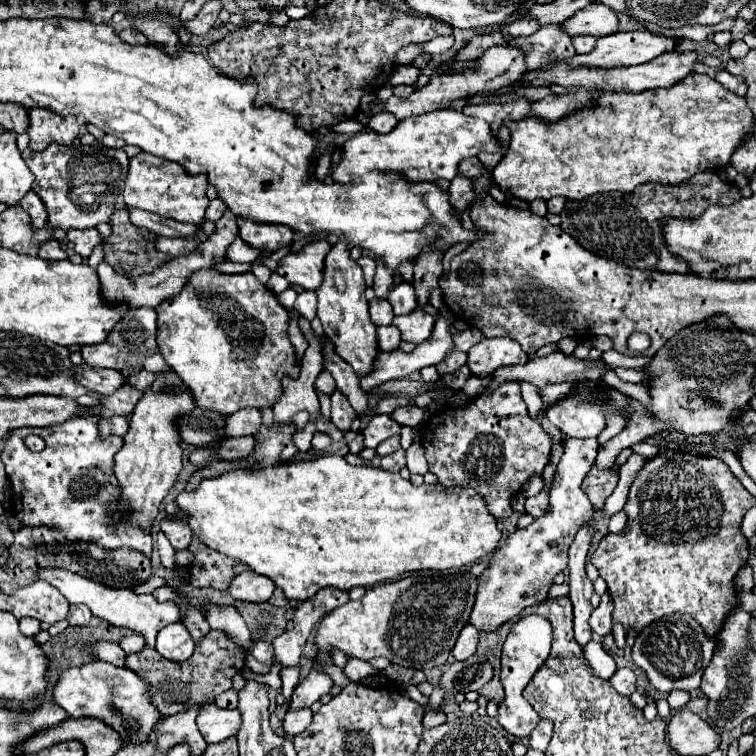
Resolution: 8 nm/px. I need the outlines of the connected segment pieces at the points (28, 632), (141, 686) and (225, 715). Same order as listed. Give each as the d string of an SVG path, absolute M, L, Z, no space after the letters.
M21 618L19 620L19 630L25 636L35 636L39 632L39 622L35 618Z
M89 662L63 670L63 676L53 686L53 698L55 704L67 710L71 718L101 718L119 732L123 742L145 742L145 738L151 734L151 728L161 720L159 712L151 704L147 684L135 672L107 662Z
M207 704L199 708L197 726L207 744L217 744L237 734L241 726L241 714L239 710L225 710L217 704Z

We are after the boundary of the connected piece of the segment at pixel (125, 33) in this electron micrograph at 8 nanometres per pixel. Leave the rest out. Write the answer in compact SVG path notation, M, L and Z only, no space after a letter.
M133 28L121 30L121 32L119 32L119 38L121 38L123 42L127 42L127 44L149 44L147 38L145 38L141 32L133 30Z

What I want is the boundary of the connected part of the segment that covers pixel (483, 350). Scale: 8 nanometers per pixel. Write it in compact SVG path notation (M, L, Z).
M483 338L469 350L467 366L471 374L483 378L493 374L497 368L515 366L527 362L529 356L511 338Z

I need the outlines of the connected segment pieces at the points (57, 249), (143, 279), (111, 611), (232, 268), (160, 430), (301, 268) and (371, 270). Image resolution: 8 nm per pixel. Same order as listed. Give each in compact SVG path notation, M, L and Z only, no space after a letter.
M57 240L45 242L41 246L41 250L39 250L39 256L43 260L67 260L67 254L65 254L65 250L61 250L61 246L59 246Z
M225 210L225 214L215 222L217 226L217 232L213 236L207 238L207 242L203 242L197 252L189 254L189 256L183 256L183 258L175 258L163 266L159 266L153 274L147 274L147 276L137 276L137 278L127 278L127 276L121 276L117 274L107 262L101 262L99 268L97 268L97 276L99 276L99 282L101 282L101 296L107 304L125 304L127 308L139 308L139 306L159 306L163 300L171 298L173 294L177 294L185 280L187 280L187 274L193 274L195 270L201 270L205 266L213 266L213 258L215 256L223 256L227 246L235 240L237 236L237 216L231 214L231 210Z
M57 568L39 570L39 578L53 584L67 598L69 604L85 604L97 618L103 618L103 620L111 622L113 626L129 628L129 630L145 636L147 646L155 646L155 636L161 628L181 620L179 608L175 602L157 602L151 594L135 594L133 590L125 590L125 588L119 588L119 590L107 588L99 582L93 582L89 578L77 576L69 570L61 570L61 568L59 570Z
M225 262L225 264L219 264L215 266L217 270L225 272L225 274L239 274L239 272L249 272L251 270L251 264L239 264L239 262Z
M175 372L157 374L157 380L143 394L143 398L137 402L131 414L129 432L123 438L123 448L115 454L115 466L113 466L113 472L121 488L119 508L109 512L115 524L127 522L131 526L151 530L153 520L159 512L159 504L171 490L181 470L181 446L179 446L181 442L173 422L179 414L191 412L195 408L195 402L189 392L183 392L177 396L167 392L167 388L179 386L179 384L181 384L181 378Z
M327 240L309 242L299 252L289 252L287 256L283 256L275 272L285 276L293 286L315 290L323 280L323 260L329 250L331 244Z
M361 256L359 260L357 260L357 264L363 268L363 272L365 272L365 280L367 280L367 286L371 286L373 284L373 276L375 276L375 262L373 262L373 258L369 258L369 256Z

